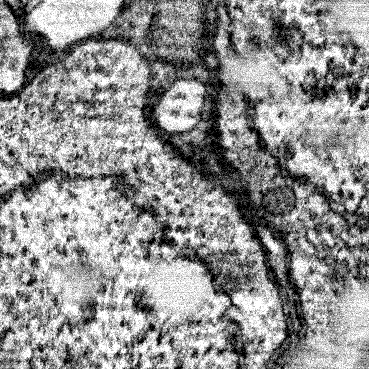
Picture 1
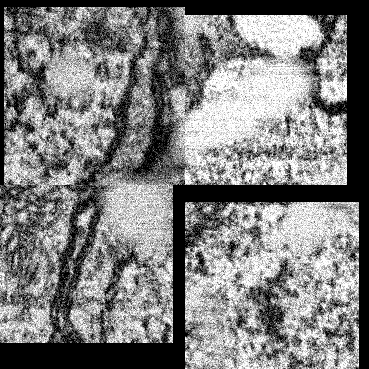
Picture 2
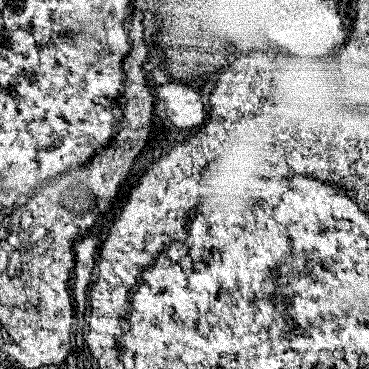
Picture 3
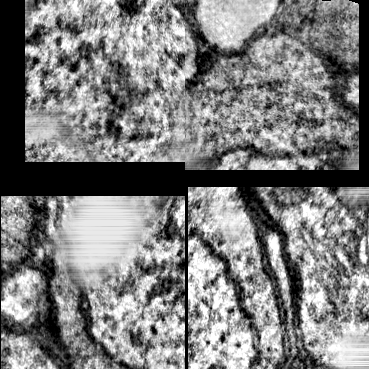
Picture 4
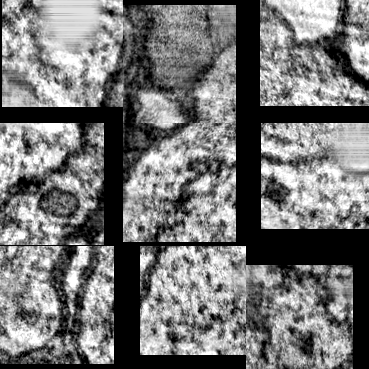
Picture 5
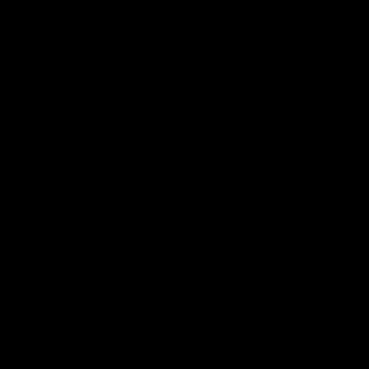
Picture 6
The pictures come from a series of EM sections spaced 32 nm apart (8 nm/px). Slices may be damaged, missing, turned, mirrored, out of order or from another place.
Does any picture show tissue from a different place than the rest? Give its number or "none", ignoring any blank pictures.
none

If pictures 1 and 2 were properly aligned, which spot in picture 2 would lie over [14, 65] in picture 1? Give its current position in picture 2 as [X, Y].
[329, 77]

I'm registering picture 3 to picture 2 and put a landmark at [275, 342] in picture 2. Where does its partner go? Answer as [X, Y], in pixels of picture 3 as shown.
[291, 329]

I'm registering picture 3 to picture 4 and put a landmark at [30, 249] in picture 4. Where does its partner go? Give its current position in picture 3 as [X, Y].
[163, 70]

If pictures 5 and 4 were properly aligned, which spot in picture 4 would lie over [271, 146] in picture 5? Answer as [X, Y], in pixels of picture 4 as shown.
[298, 143]

